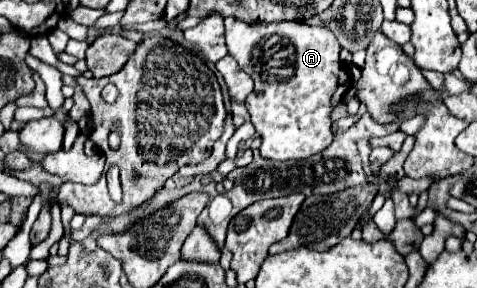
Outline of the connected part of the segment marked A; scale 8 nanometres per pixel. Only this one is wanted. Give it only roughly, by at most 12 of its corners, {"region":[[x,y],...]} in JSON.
{"region":[[225,18],[267,160],[333,140],[349,76],[325,26]]}

